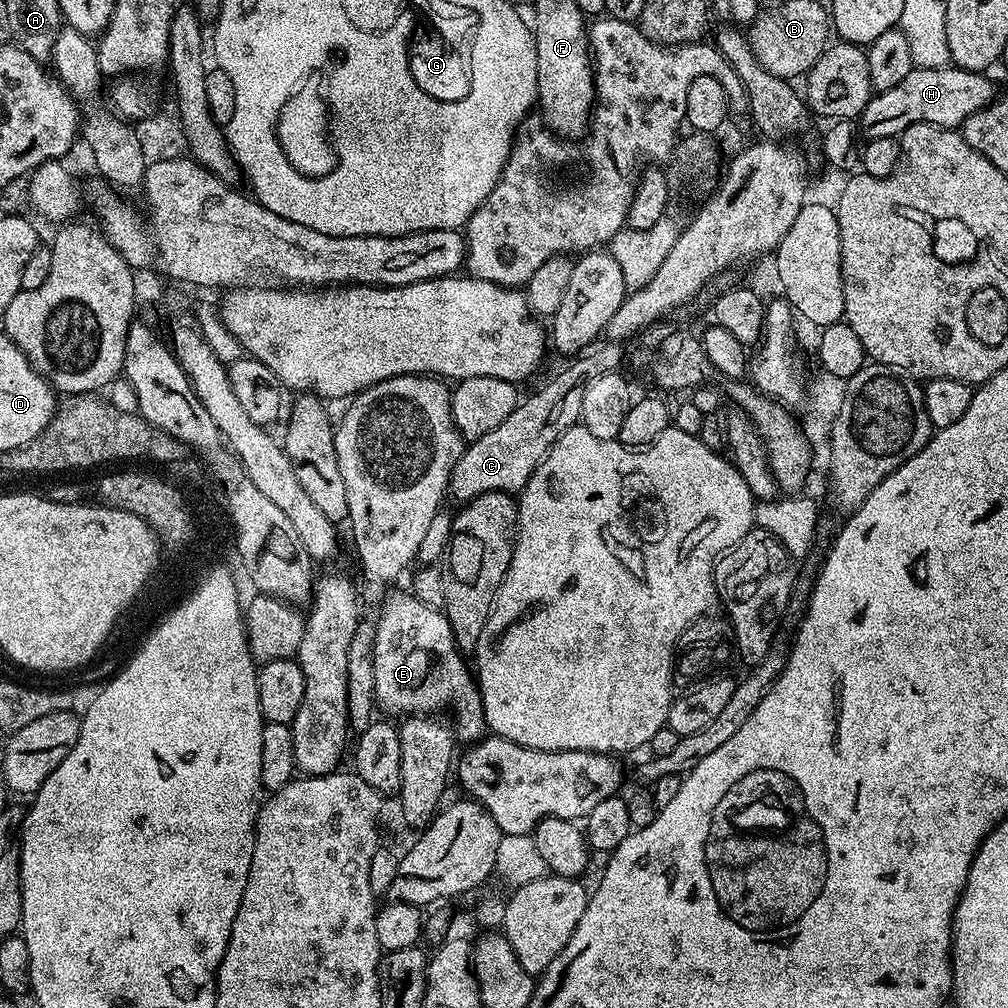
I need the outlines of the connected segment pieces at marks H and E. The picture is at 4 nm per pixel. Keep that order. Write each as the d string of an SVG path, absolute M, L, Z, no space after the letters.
M949 66L946 68L912 67L910 74L898 82L891 90L877 92L864 113L858 117L858 128L865 141L887 136L899 137L910 126L915 124L933 124L939 128L959 129L978 110L992 103L998 95L987 80L984 72L967 72L965 68Z
M404 590L404 592L389 591L383 597L382 603L379 605L380 617L375 617L374 623L376 626L376 633L374 634L374 690L376 691L377 705L382 709L385 708L388 712L404 712L403 714L428 714L433 710L432 704L452 704L452 716L456 719L454 723L454 736L457 741L475 742L485 735L486 725L484 722L484 711L482 710L482 698L480 697L480 689L476 683L476 678L471 667L464 665L465 657L461 655L460 648L456 645L456 639L452 633L452 627L448 621L448 617L444 615L443 611L437 608L426 606L426 602L422 602L417 596L412 595L411 591Z

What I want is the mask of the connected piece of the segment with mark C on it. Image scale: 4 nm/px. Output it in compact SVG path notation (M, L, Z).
M600 342L591 350L577 355L568 362L553 380L548 380L533 396L525 395L520 403L495 430L471 441L458 458L448 479L447 495L459 502L467 502L487 492L523 492L534 470L546 458L546 454L558 442L567 428L577 427L582 410L582 396L591 379L607 372L617 371L626 360L625 345L620 342Z

